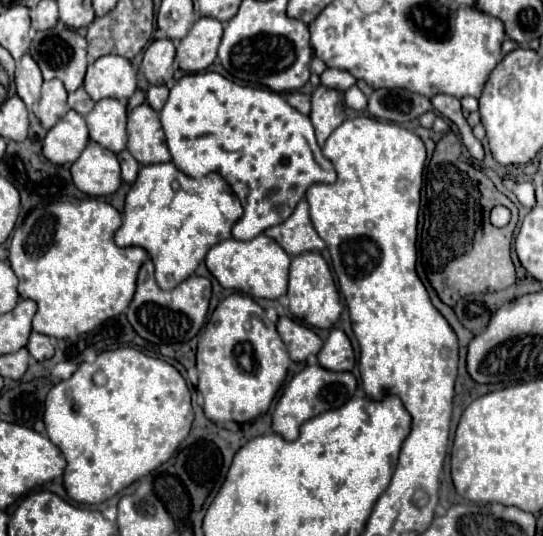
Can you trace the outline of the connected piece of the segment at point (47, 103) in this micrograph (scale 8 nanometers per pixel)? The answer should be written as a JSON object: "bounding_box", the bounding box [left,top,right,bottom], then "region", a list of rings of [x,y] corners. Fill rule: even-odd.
{"bounding_box":[35,80,69,130],"region":[[[49,80],[43,82],[43,92],[41,92],[41,100],[35,108],[35,116],[39,118],[39,122],[43,124],[45,130],[53,128],[55,122],[69,112],[67,106],[67,90],[63,88],[61,80]]]}

